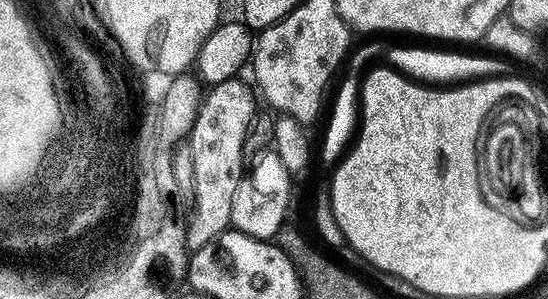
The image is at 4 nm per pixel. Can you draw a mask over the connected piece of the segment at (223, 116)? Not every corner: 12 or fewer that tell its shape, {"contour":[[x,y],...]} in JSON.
{"contour":[[211,85],[186,147],[196,217],[189,245],[229,227],[257,97]]}

